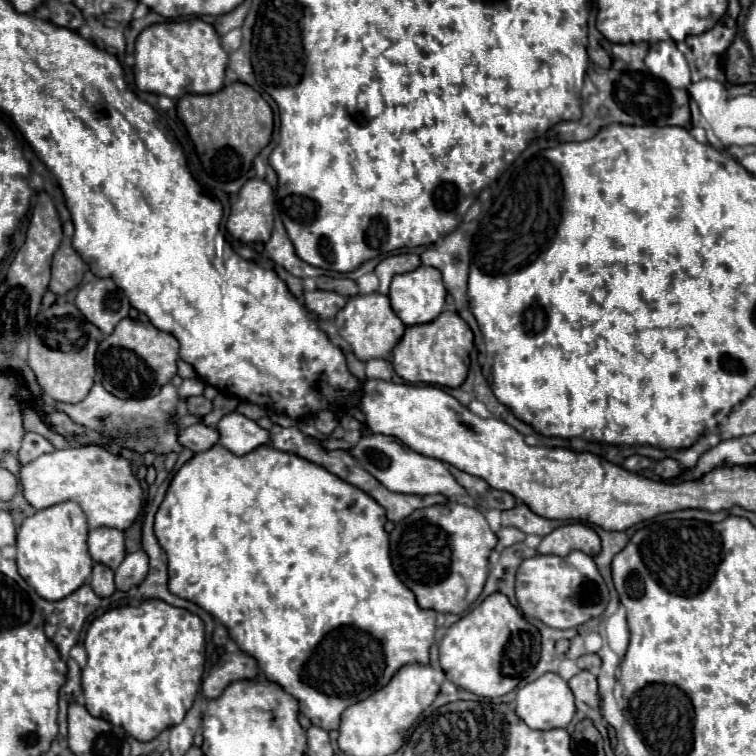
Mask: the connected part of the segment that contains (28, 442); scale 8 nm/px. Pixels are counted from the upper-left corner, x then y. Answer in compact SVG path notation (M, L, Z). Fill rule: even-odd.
M26 433L16 459L18 459L20 465L26 465L26 463L38 459L40 455L52 453L52 451L54 451L54 445L46 437L42 437L38 433Z

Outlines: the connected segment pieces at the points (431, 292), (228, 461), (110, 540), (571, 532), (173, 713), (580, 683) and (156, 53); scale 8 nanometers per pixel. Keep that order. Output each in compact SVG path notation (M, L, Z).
M420 265L416 271L396 275L390 283L390 303L404 325L434 321L444 307L446 289L434 267Z
M214 445L212 449L194 455L194 459L184 463L184 467L174 475L168 493L156 513L154 533L160 547L168 553L170 591L182 599L196 603L198 607L206 609L214 619L218 619L228 629L230 639L234 639L246 655L258 661L260 671L266 675L266 679L282 685L286 693L296 697L300 703L300 713L306 715L312 721L312 725L330 731L338 729L340 715L346 707L382 689L400 667L408 663L426 665L430 645L434 643L436 613L432 609L418 607L414 593L398 579L398 575L394 575L388 553L388 533L384 531L384 523L386 511L382 511L382 507L374 503L370 495L358 491L358 487L338 479L334 473L326 471L316 463L310 463L294 453L276 451L274 447L266 445L254 449L244 457L230 453L222 445Z
M108 527L92 529L88 535L88 549L96 563L116 569L126 557L124 533L118 529L108 529Z
M568 523L546 535L538 547L538 553L552 553L560 557L568 555L570 551L582 551L590 557L598 555L600 551L598 533L584 523Z
M160 599L138 607L118 607L92 621L84 647L88 663L82 669L82 689L90 715L122 727L138 741L152 741L164 729L178 725L192 707L204 673L204 623L186 609L170 607Z
M580 671L568 681L578 709L582 707L586 711L586 717L590 717L594 723L600 721L600 699L598 699L598 683L596 677L590 671Z
M198 17L146 27L136 39L134 57L136 87L140 91L178 99L186 93L210 95L220 91L224 85L224 69L228 63L228 55L220 43L220 35L216 33L216 29Z

